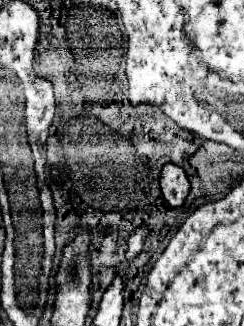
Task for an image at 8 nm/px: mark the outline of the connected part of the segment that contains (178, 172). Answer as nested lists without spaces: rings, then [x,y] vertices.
[[[171,162],[163,166],[163,170],[161,170],[161,192],[163,192],[165,202],[171,208],[183,206],[183,202],[189,194],[189,188],[191,188],[191,182],[189,182],[189,178],[181,166],[171,164]]]

